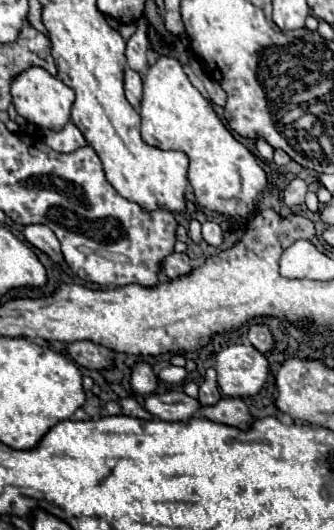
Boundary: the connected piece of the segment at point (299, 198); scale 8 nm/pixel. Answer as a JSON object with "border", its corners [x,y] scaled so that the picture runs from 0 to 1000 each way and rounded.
{"border":[[[886,334],[880,342],[868,342],[868,349],[862,349],[856,360],[850,360],[850,383],[856,383],[862,391],[880,391],[880,387],[910,383],[916,360],[922,360],[922,349],[916,349],[898,334]]]}

